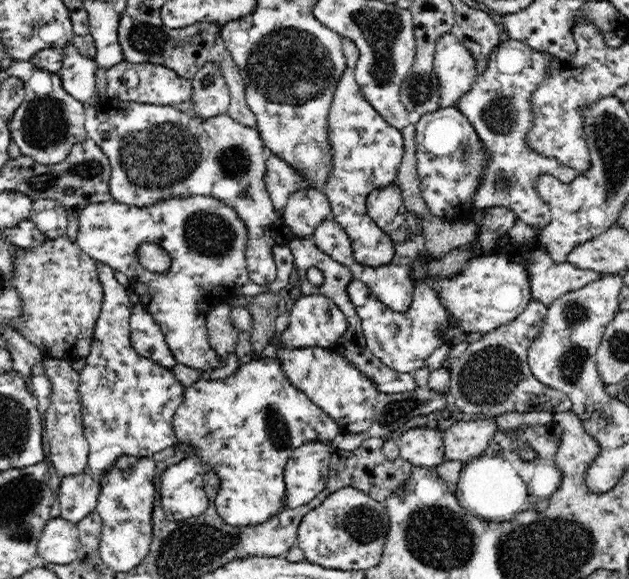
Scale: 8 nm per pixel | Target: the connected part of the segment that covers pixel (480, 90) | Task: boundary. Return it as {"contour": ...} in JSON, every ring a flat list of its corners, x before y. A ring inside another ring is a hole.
{"contour":[[512,38,500,42,491,53,487,57,490,61,488,69,476,76,470,91,454,105,478,131,487,153,491,155,489,169,482,179,483,185,472,197,472,204,479,209,506,206,514,210,518,220,540,233,551,223,551,210,538,194,536,179,548,174,553,175,559,184,566,185,571,184,578,175,574,169,560,164,555,158,532,152,525,140,533,118,529,109,529,94,545,77,547,67,555,62,556,57]]}

